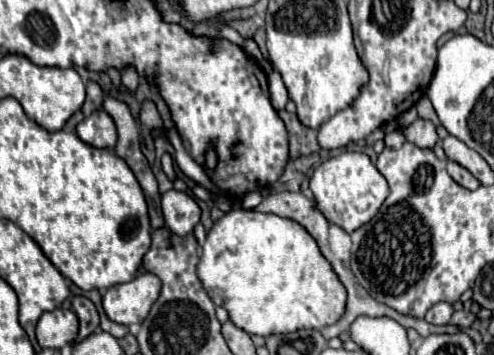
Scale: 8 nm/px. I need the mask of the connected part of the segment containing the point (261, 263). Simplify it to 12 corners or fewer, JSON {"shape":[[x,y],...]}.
{"shape":[[231,209],[197,277],[249,335],[321,329],[345,287],[295,221]]}

